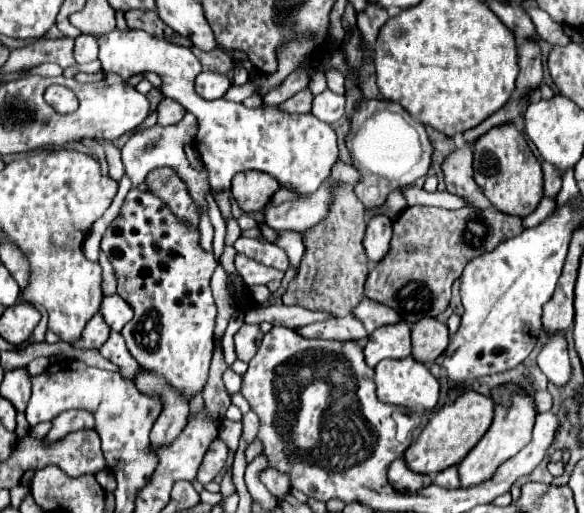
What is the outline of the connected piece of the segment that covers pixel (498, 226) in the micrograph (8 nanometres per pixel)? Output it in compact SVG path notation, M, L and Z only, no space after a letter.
M471 204L459 210L411 206L395 220L391 250L369 272L365 296L399 310L407 324L415 324L425 316L439 316L447 310L451 286L465 264L521 232L523 220L519 216L507 216L497 210L481 210Z

